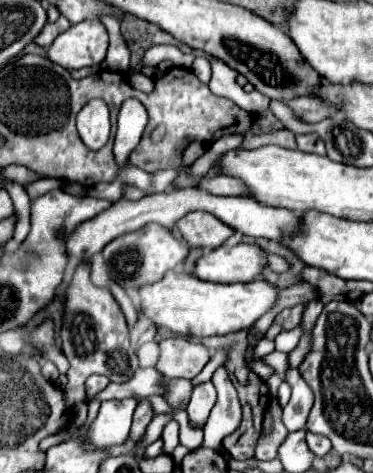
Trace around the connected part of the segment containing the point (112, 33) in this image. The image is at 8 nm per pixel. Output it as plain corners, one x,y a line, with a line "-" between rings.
104,16
102,24
108,30
108,38
110,38
106,60
102,62
102,68
124,74
130,68
130,50
128,50
126,40
120,34
120,24
112,16

